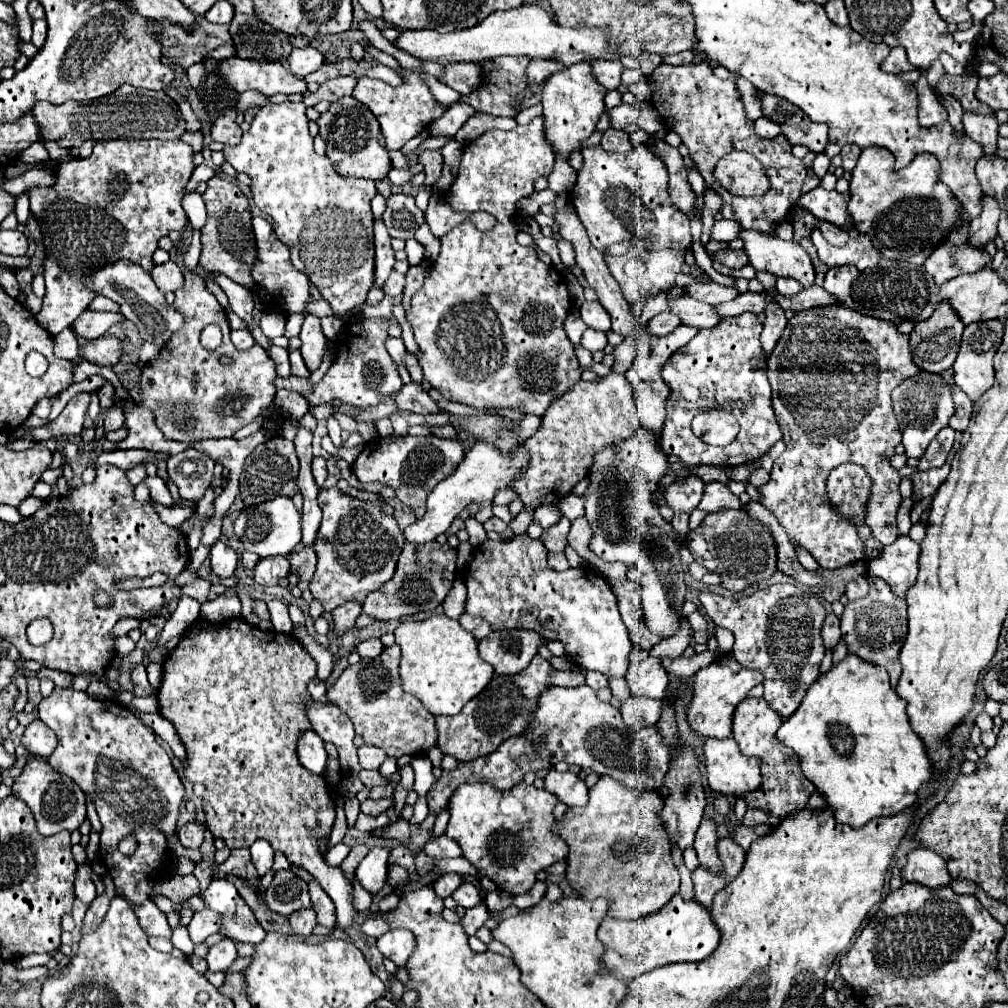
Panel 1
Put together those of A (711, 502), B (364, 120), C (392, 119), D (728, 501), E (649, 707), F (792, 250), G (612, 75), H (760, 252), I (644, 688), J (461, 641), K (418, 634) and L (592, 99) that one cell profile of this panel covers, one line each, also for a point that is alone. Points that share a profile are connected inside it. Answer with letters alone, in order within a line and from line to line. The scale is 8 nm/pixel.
A D
B
C
E
F H
G
I
J K
L

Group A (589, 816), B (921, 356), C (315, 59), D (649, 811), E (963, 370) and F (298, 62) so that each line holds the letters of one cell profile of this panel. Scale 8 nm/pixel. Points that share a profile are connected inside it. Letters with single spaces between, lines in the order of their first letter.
A D
B
C F
E

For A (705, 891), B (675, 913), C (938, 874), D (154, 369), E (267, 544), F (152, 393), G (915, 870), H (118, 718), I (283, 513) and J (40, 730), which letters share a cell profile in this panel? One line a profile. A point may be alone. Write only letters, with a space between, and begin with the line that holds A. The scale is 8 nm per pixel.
A
B
C G
D F
E I
H
J

